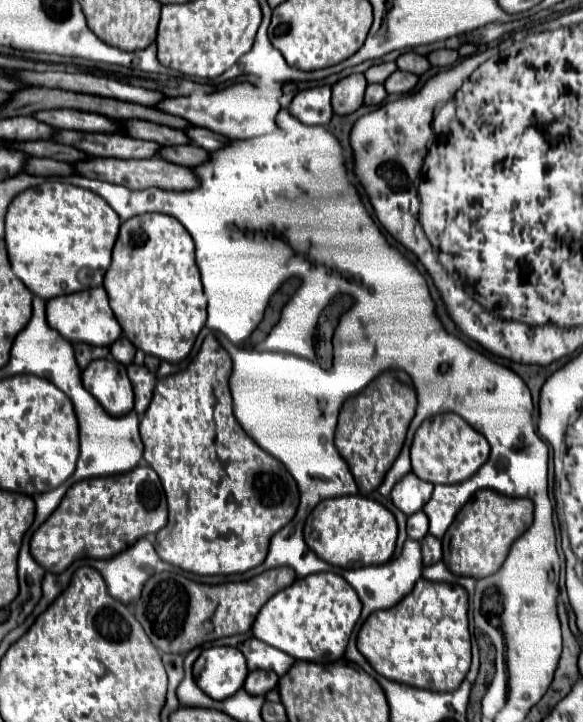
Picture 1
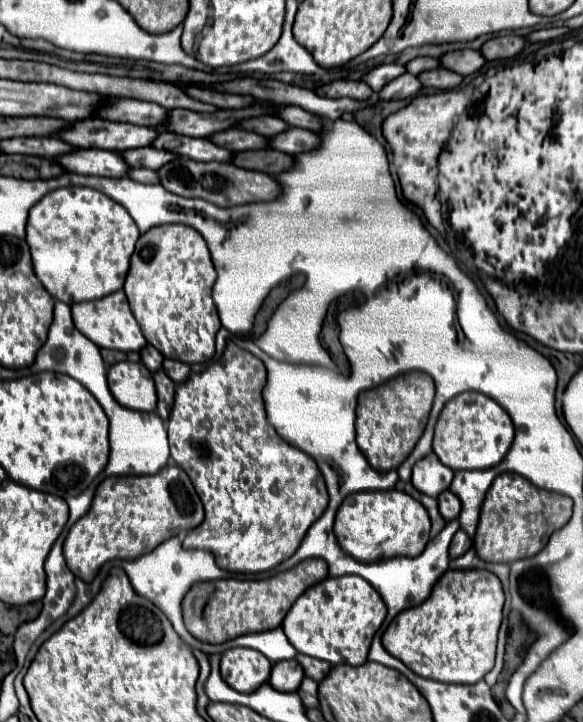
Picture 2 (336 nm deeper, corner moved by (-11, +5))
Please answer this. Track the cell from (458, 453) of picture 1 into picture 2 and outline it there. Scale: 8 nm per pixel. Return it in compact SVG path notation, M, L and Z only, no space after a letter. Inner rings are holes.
M463 392L455 396L439 414L433 438L433 450L451 470L483 470L499 464L513 444L515 428L509 414L481 392Z

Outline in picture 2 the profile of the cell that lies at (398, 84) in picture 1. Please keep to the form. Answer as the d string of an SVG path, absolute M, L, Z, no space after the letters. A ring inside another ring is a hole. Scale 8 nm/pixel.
M435 68L435 70L421 72L417 78L421 80L421 84L425 88L437 88L437 90L457 88L463 82L463 76L461 74L457 74L453 70L447 70L447 68Z

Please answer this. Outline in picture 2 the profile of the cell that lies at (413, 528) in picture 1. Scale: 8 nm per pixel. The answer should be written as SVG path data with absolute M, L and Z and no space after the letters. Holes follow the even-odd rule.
M451 490L441 492L441 494L437 496L437 500L439 500L439 512L441 512L441 516L443 516L445 520L453 520L453 518L459 516L459 512L461 512L461 502L459 502L459 498L457 498Z

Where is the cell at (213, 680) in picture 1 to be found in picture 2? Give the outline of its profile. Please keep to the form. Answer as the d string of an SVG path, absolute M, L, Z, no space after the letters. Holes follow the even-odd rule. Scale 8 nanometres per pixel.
M231 648L221 656L221 676L237 692L253 692L269 680L271 662L257 650Z

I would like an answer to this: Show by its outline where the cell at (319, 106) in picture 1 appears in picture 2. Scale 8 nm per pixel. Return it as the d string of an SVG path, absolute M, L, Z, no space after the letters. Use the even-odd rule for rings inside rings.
M385 64L385 66L379 66L379 68L371 70L371 72L363 78L363 82L367 82L367 84L373 88L373 92L379 94L385 84L389 84L389 82L395 80L395 78L399 78L399 76L405 74L405 72L407 72L407 70L405 70L405 66L401 66L401 64Z

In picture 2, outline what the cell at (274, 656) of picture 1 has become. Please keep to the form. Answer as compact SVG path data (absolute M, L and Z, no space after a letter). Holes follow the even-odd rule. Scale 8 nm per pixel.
M297 654L297 660L303 664L307 676L313 678L313 680L317 680L317 682L321 682L321 680L329 674L329 670L331 670L331 664L323 662L323 660L315 660L315 658L311 658L311 656Z

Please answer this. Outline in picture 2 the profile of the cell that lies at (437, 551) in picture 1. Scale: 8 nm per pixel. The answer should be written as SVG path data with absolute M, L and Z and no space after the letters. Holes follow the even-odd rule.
M457 530L453 540L451 540L451 546L449 546L449 556L451 558L459 558L463 556L467 550L471 548L471 538L463 532L463 530Z

